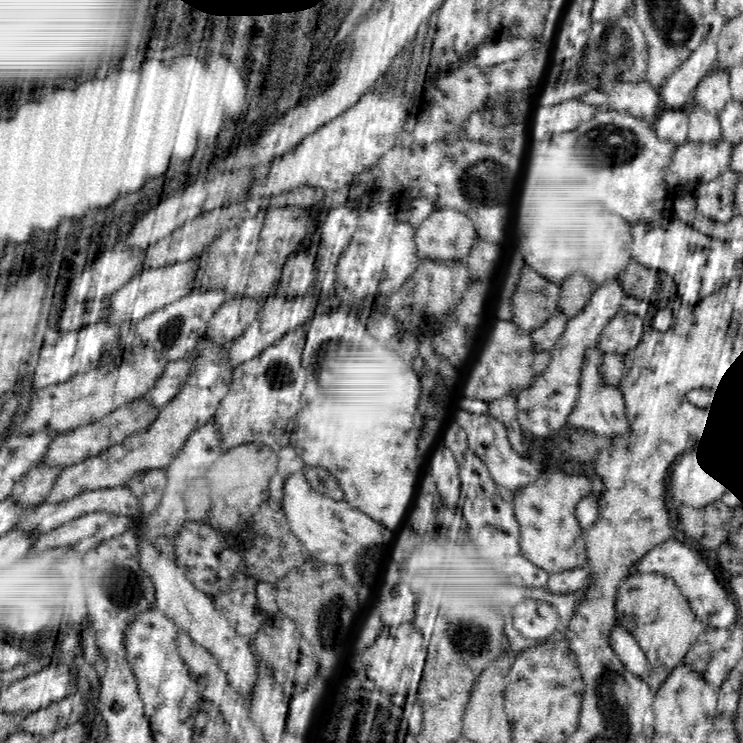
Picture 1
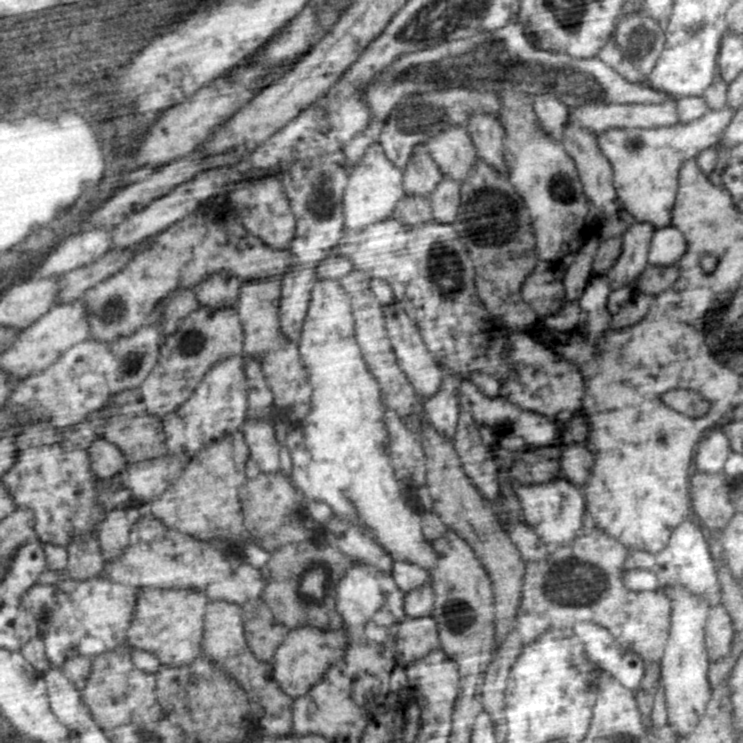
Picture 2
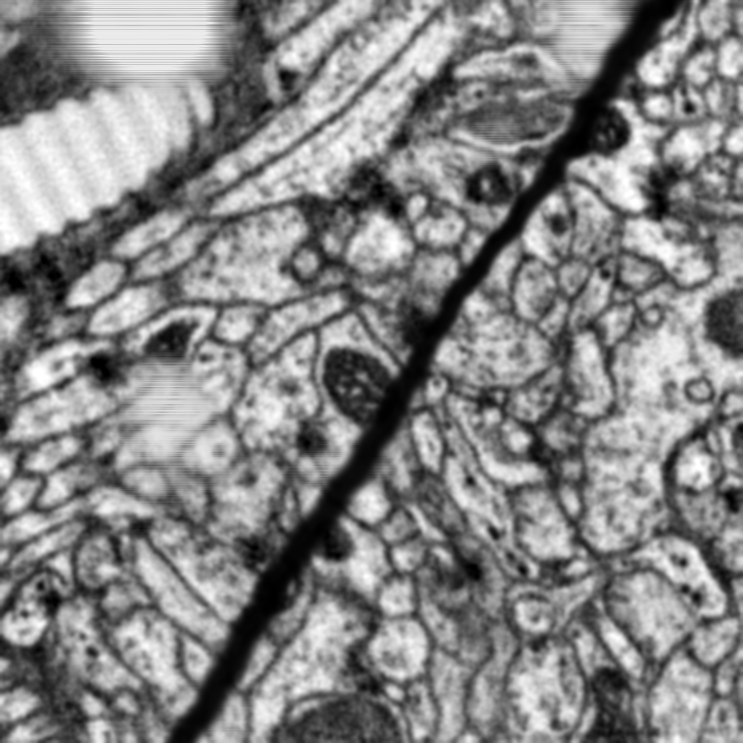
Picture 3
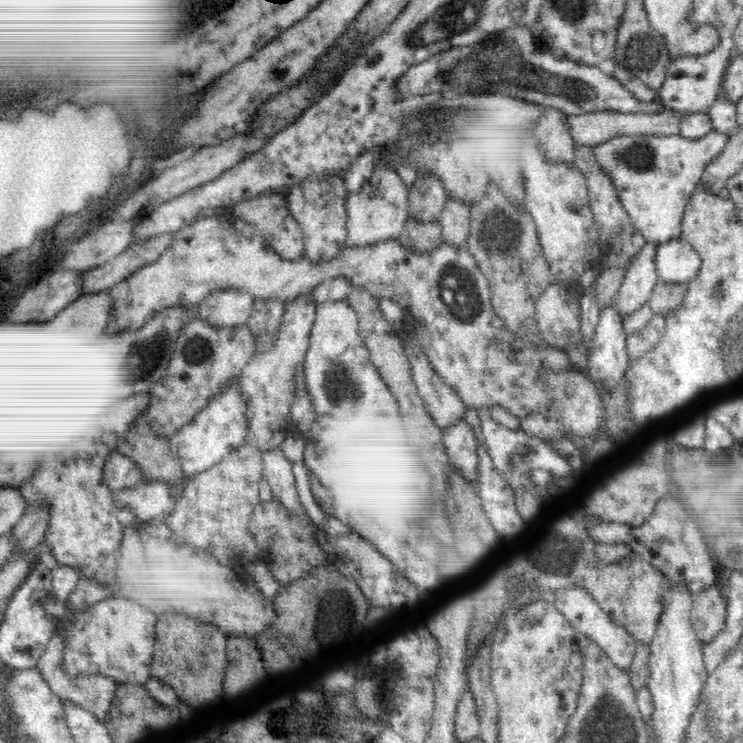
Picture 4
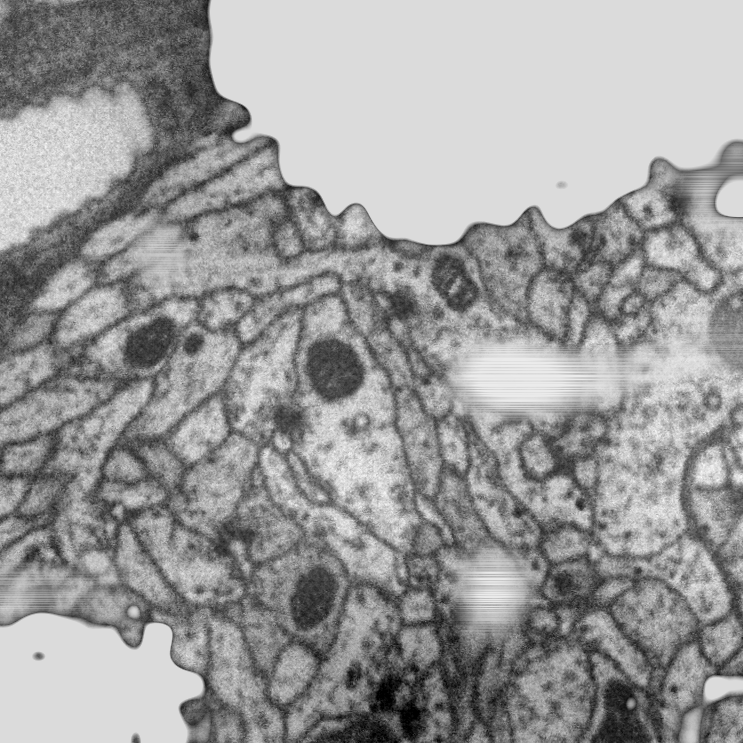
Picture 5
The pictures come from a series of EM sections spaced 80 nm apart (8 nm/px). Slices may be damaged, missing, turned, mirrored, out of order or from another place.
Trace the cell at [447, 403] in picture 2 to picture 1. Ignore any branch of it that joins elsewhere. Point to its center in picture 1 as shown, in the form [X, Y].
[444, 466]

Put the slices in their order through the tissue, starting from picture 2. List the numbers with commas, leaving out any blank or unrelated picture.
2, 4, 5, 3, 1

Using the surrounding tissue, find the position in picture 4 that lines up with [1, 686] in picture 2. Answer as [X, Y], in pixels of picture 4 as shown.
[14, 707]

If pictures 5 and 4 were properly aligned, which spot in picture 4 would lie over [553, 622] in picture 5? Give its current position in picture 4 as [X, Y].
[535, 593]

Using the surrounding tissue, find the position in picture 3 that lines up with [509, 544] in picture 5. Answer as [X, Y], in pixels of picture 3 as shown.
[490, 531]

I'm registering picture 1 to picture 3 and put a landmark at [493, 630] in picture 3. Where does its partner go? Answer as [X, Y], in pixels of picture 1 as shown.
[491, 632]

